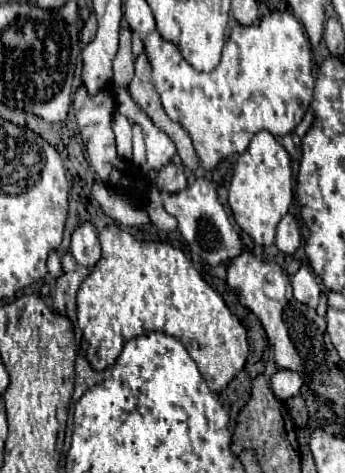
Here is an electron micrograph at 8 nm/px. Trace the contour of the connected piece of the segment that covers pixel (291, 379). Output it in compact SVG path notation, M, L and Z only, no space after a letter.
M278 370L272 376L270 386L275 396L286 402L288 398L292 398L300 392L302 378L296 372L290 372L290 370Z

